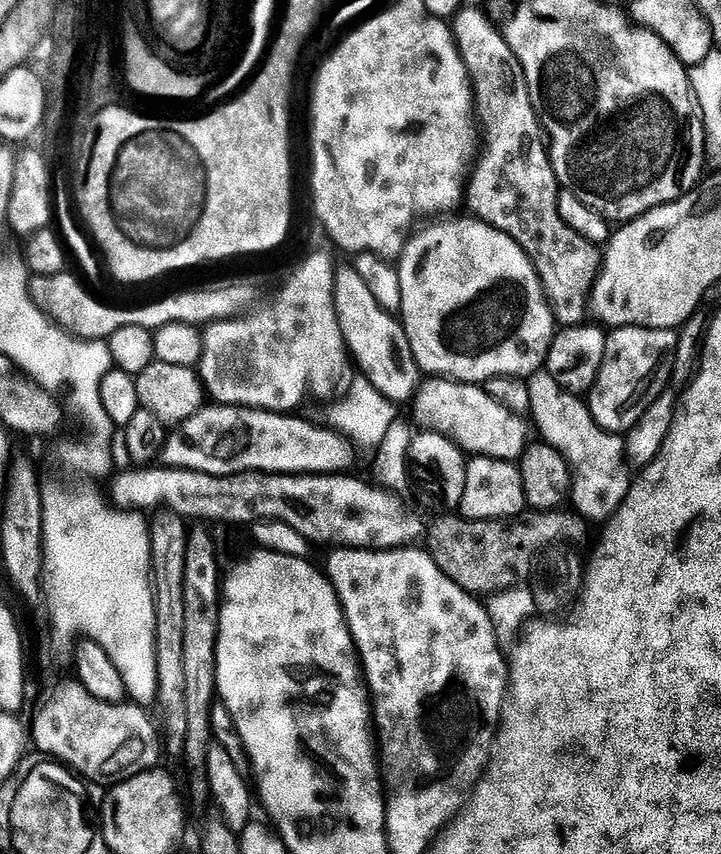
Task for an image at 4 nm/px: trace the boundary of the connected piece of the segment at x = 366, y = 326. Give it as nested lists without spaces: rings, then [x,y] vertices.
[[[341,265],[335,278],[335,308],[340,318],[340,328],[349,351],[363,372],[363,377],[393,403],[401,403],[408,396],[406,382],[420,375],[420,367],[413,354],[412,343],[403,321],[381,305],[371,293],[362,276],[353,265]]]

